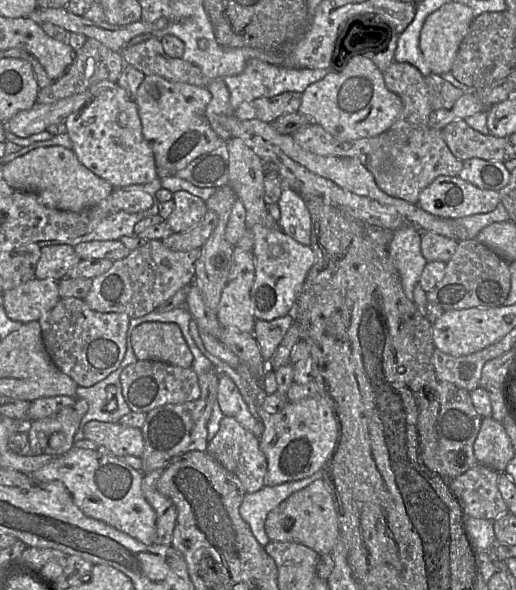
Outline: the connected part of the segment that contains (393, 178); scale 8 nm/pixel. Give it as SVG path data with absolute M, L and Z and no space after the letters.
M393 61L384 71L383 78L387 89L399 96L402 101L402 110L389 129L397 133L393 134L393 142L388 142L363 159L377 186L383 192L392 197L417 204L420 193L428 185L439 176L458 176L464 167L464 162L451 152L443 138L442 130L431 128L428 125L429 116L433 110L429 103L425 77L411 64Z

